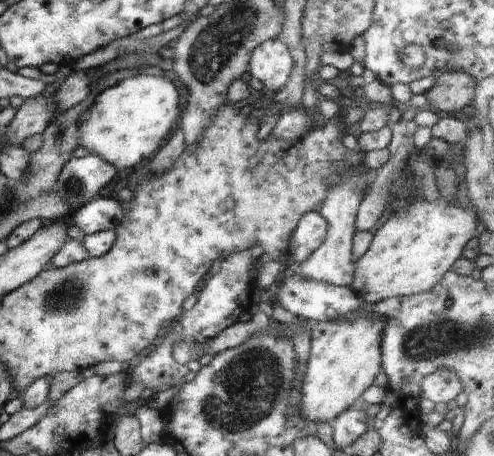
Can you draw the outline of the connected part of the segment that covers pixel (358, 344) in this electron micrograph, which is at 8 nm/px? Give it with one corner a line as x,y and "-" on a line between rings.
362,310
362,314
352,320
340,318
338,321
312,323
310,358
300,394
300,414
304,418
331,426
338,414
360,404
363,392
383,372
381,342
384,324
384,318
370,310

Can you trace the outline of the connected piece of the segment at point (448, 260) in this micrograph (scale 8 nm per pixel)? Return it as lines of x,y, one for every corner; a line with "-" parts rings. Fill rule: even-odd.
421,198
408,202
404,210
394,211
373,235
368,252
355,264
351,290
359,296
368,294
374,300
431,290
462,257
464,248
474,238
478,221
472,207
458,202
428,203

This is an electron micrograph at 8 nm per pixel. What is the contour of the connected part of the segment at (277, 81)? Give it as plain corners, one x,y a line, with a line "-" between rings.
266,40
250,58
248,70
266,89
276,93
289,80
293,60
288,48
279,40

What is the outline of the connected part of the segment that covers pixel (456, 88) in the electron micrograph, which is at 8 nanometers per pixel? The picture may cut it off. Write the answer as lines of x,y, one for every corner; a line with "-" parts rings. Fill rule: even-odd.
450,70
449,72
440,73
434,86
426,91
424,95
430,106
432,106
434,110
438,110
439,114
449,112
449,115
453,115
472,103
476,92
476,86
477,81
472,78
468,72

